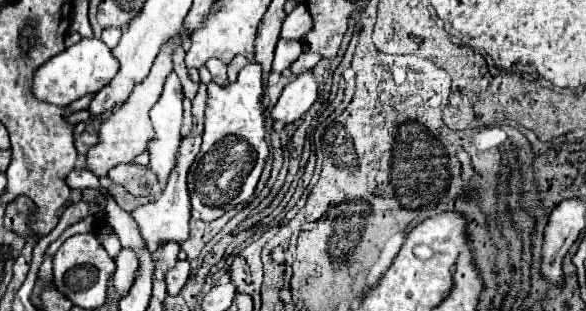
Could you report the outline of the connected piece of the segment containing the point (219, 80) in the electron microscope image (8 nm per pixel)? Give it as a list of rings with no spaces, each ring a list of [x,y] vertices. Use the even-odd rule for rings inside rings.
[[[209,59],[207,69],[209,69],[211,77],[213,77],[213,83],[217,83],[221,87],[227,85],[227,65],[225,63],[221,63],[219,59]]]

